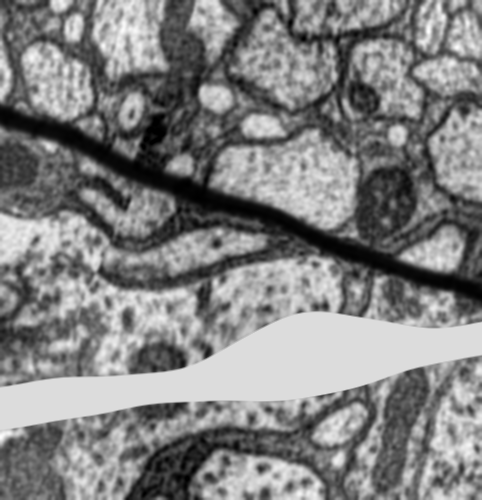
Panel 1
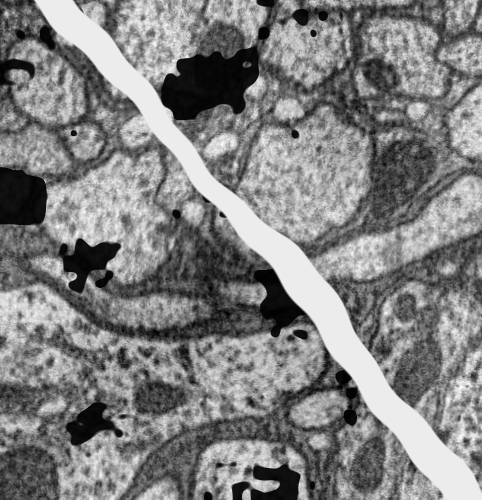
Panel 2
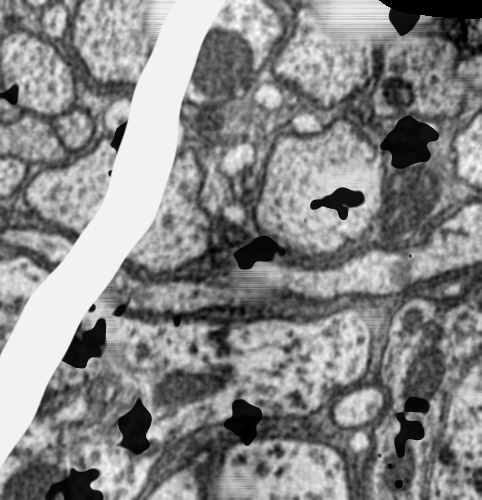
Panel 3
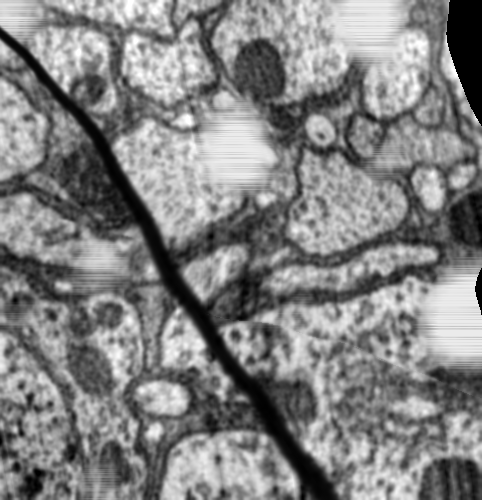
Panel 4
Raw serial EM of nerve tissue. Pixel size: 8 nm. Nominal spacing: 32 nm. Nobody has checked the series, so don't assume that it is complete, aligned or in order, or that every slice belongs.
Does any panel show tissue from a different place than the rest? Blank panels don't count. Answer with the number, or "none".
none

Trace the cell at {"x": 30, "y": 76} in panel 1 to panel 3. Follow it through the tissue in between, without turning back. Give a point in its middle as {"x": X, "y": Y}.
{"x": 34, "y": 77}

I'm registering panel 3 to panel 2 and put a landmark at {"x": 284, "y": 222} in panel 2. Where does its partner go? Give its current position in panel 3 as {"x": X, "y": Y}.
{"x": 306, "y": 232}

